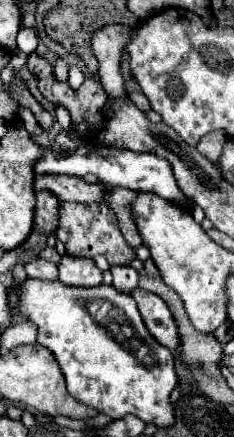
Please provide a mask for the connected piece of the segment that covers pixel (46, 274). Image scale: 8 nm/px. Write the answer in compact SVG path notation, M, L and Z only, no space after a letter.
M37 257L37 259L29 261L29 263L25 263L25 271L27 271L27 277L47 279L47 281L57 279L57 265L53 261L43 259L43 257Z

